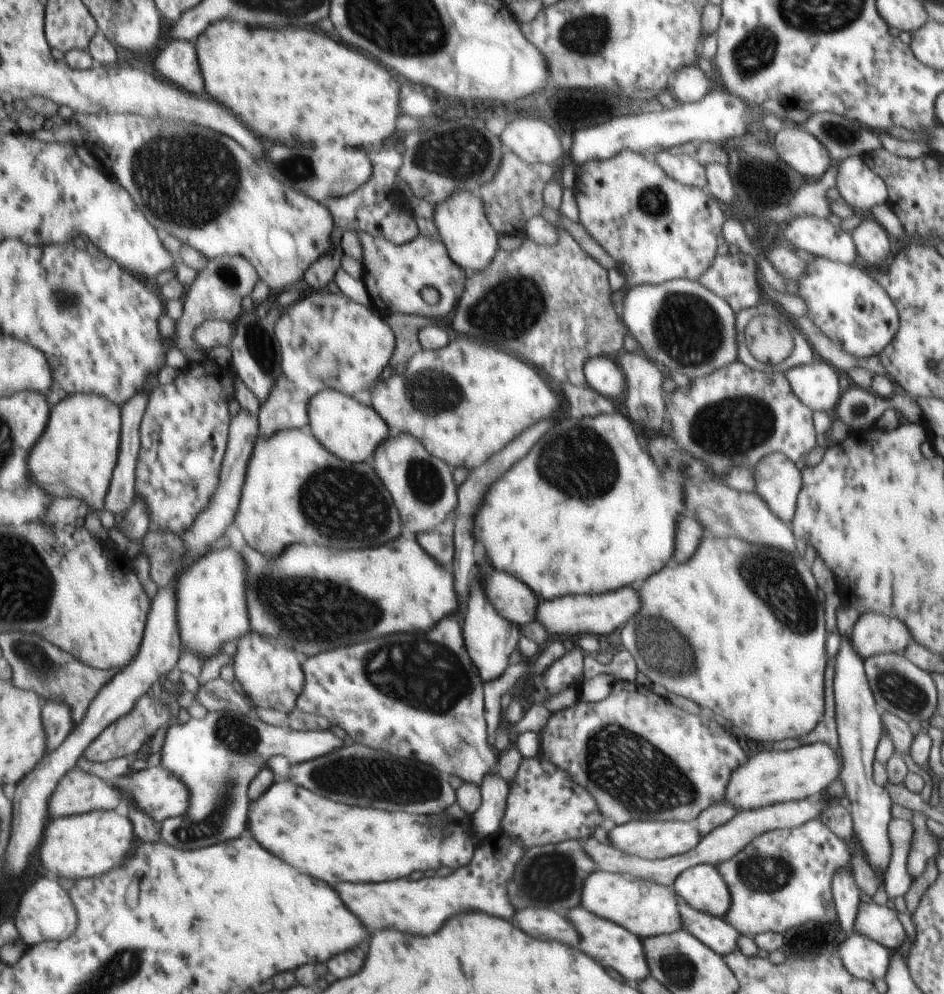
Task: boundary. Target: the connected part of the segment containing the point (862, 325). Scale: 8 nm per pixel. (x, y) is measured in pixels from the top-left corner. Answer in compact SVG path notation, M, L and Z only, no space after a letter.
M814 257L795 282L800 298L808 308L808 318L836 345L853 357L880 356L897 335L900 319L894 301L882 285L864 270L851 264Z

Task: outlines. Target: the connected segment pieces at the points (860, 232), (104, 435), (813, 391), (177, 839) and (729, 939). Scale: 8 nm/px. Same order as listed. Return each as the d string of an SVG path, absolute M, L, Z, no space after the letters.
M870 216L852 231L857 254L866 260L868 266L880 266L890 256L890 238L886 233L885 228Z
M96 394L66 396L54 406L50 428L46 428L42 440L34 444L32 458L28 456L26 468L30 472L30 480L38 482L50 498L84 496L85 503L93 512L101 511L120 455L120 442L121 408L117 404Z
M816 358L809 365L784 370L792 392L813 411L832 413L842 394L836 369Z
M209 711L201 719L183 717L174 721L166 731L161 765L188 786L192 811L163 821L160 840L194 850L239 838L248 826L248 788L272 757L284 757L292 766L329 755L343 746L343 739L326 724L282 730L236 711Z
M686 901L677 902L681 928L701 940L718 955L728 955L738 949L736 942L741 933L733 929L726 919L711 917L703 912L694 910Z

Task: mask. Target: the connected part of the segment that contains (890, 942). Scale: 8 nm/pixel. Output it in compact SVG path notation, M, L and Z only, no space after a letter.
M873 901L859 904L854 931L891 951L898 950L904 939L911 936L906 917L900 916L888 905L882 906Z

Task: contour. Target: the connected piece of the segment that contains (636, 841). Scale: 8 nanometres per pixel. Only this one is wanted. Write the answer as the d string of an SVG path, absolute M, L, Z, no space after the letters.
M636 819L626 824L616 825L607 832L610 846L627 855L634 855L649 861L665 859L688 852L702 838L697 831L695 821L646 821Z

